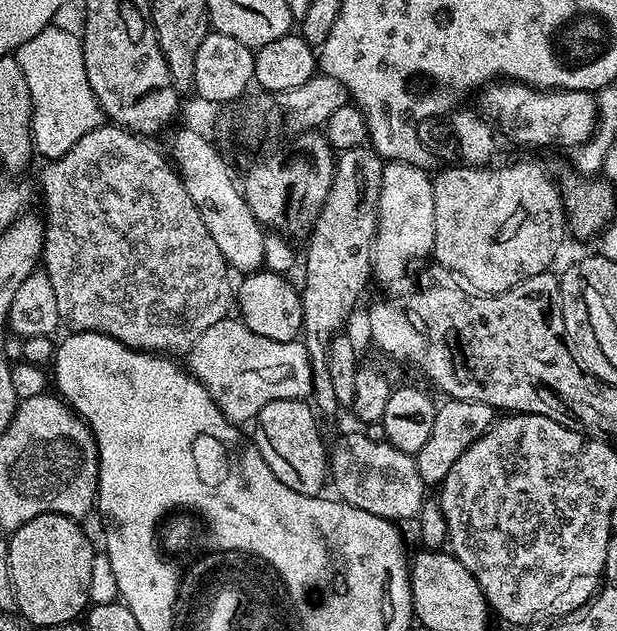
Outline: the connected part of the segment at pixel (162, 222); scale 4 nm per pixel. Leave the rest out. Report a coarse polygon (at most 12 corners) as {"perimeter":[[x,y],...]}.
{"perimeter":[[100,126],[42,165],[68,329],[183,354],[232,273],[172,161]]}

